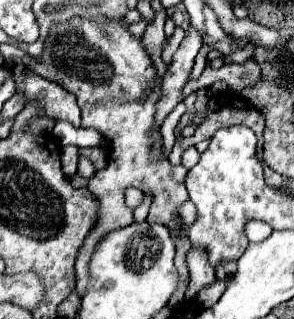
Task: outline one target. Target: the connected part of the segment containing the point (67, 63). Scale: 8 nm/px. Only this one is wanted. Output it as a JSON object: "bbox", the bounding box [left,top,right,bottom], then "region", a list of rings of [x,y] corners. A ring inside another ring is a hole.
{"bbox":[20,18,188,298],"region":[[[74,18],[50,30],[40,62],[24,52],[20,52],[20,60],[38,76],[54,82],[72,82],[72,94],[78,98],[82,110],[82,126],[100,130],[110,144],[108,166],[96,172],[88,184],[88,190],[100,200],[102,210],[96,228],[84,240],[76,260],[76,292],[82,298],[88,290],[88,260],[92,258],[96,244],[100,244],[109,232],[133,222],[133,211],[124,202],[128,186],[140,188],[144,194],[152,196],[148,224],[164,224],[170,228],[172,236],[176,236],[182,228],[180,208],[188,200],[188,190],[184,186],[188,170],[184,166],[174,166],[162,152],[162,134],[152,128],[156,100],[160,98],[160,80],[156,78],[156,68],[146,48],[128,34],[124,22]],[[148,142],[156,144],[150,146]]]}

